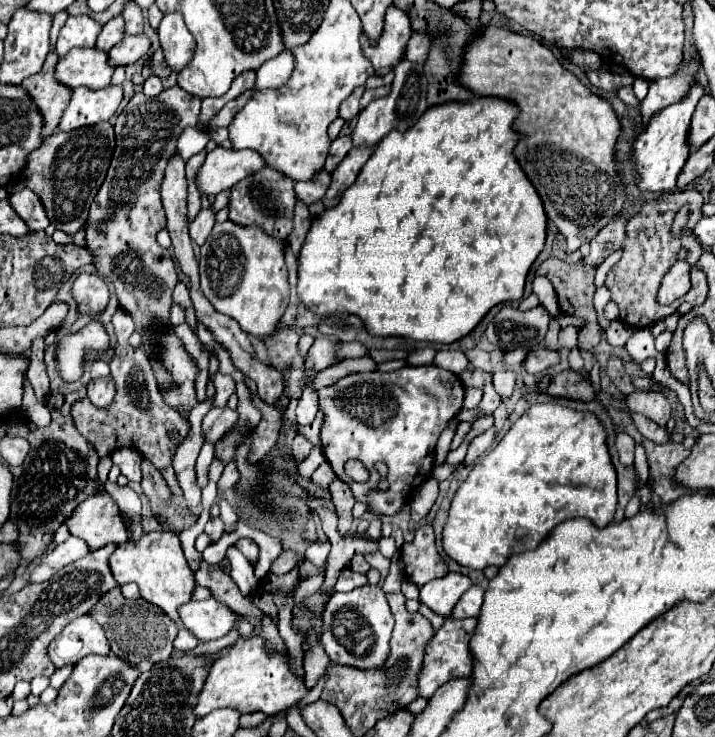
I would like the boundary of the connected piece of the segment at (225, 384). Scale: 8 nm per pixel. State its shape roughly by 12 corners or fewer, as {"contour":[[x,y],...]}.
{"contour":[[218,373],[214,407],[227,405],[236,385],[229,375]]}

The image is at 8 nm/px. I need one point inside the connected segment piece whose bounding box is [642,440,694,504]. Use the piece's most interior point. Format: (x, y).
(663, 459)

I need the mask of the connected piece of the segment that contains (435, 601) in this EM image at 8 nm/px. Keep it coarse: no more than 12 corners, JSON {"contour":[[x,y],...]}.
{"contour":[[450,572],[422,586],[420,602],[450,618],[452,606],[472,586]]}

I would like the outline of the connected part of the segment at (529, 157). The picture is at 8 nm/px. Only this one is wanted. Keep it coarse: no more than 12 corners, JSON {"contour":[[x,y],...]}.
{"contour":[[482,26],[462,84],[574,252],[622,210],[616,114],[552,50]]}

